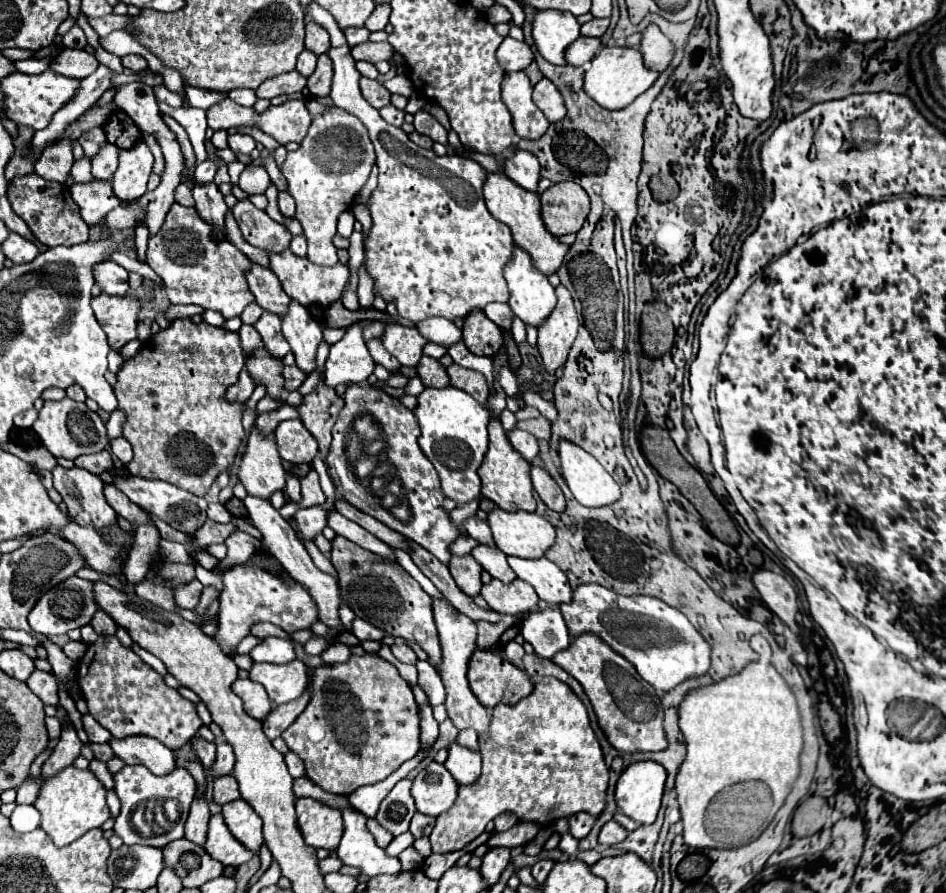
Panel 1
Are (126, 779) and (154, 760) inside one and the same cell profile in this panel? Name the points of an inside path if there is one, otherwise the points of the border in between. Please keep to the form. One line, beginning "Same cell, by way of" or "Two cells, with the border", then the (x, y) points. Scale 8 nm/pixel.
Two cells, with the border (126, 765), (146, 766), (157, 776), (172, 774), (174, 767), (177, 766)

